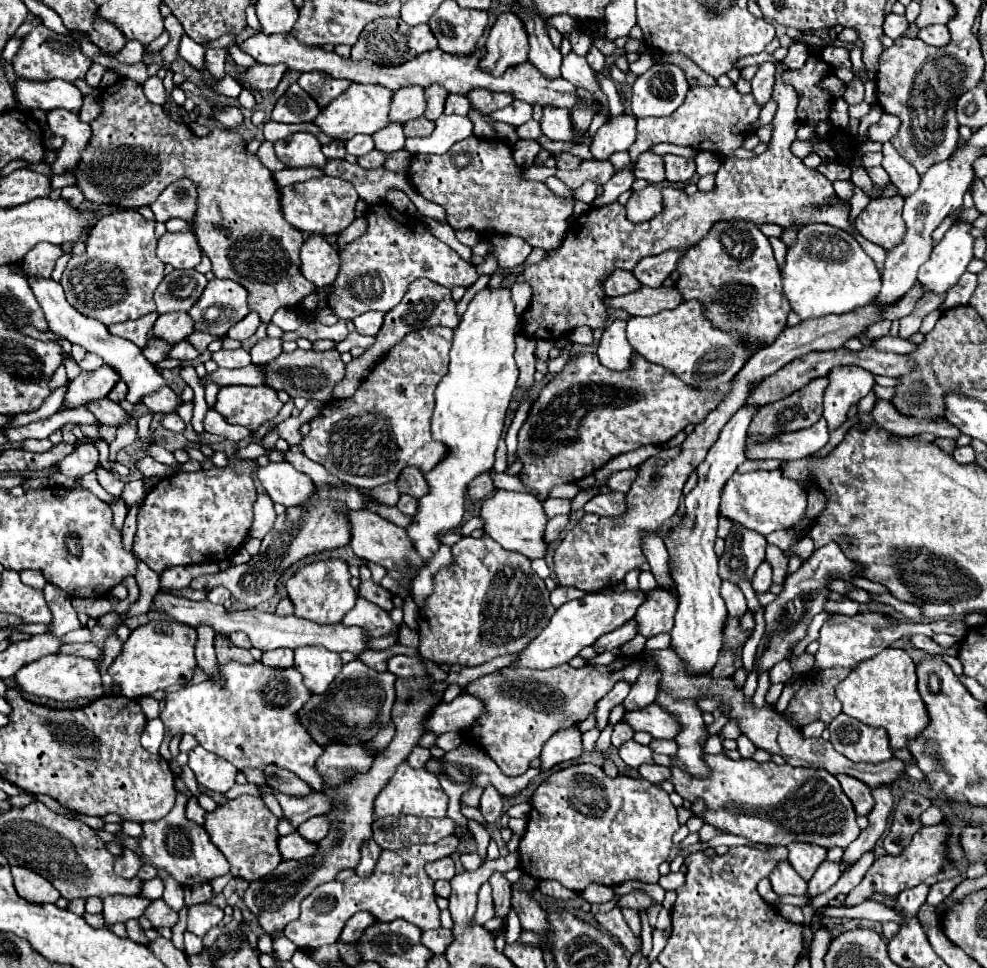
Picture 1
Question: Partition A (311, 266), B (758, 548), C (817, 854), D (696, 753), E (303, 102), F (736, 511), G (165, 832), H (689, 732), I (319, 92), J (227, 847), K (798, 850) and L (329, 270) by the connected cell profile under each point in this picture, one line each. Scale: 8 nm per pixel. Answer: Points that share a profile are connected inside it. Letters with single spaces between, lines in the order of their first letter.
A L
B
C K
D H
E
F
G
I
J

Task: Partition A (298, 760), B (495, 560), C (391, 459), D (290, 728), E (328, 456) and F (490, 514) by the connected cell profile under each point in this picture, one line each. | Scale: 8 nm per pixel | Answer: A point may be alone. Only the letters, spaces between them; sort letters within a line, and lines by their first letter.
A D
B
C E
F

